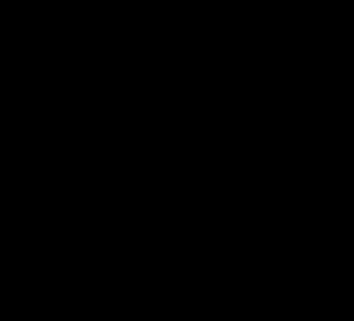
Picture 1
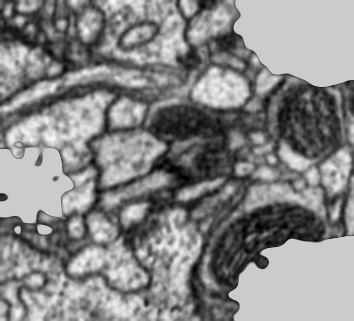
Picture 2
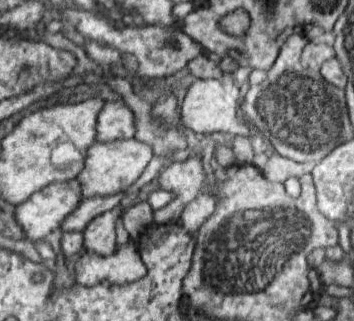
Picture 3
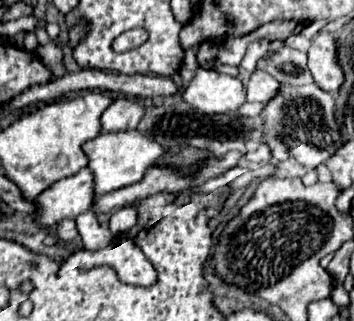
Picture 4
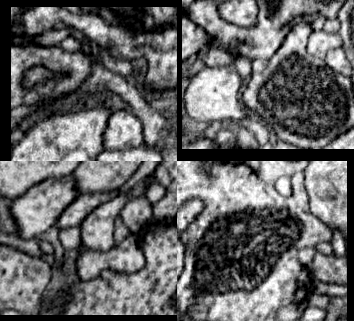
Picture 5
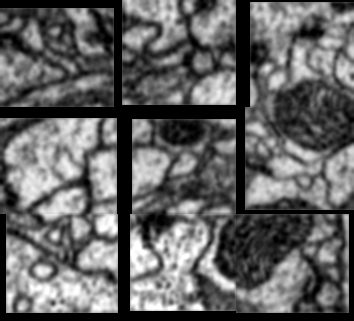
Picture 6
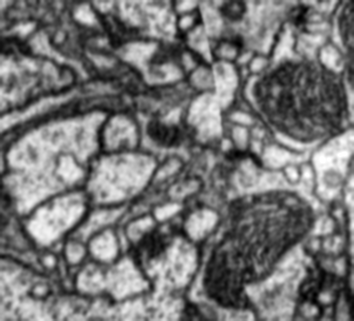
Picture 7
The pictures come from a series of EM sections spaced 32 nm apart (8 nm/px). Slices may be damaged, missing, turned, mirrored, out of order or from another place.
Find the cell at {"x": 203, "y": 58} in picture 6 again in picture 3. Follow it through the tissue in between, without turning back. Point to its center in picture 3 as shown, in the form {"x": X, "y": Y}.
{"x": 202, "y": 67}

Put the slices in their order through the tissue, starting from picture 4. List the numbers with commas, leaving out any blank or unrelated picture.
4, 2, 6, 7, 3, 5

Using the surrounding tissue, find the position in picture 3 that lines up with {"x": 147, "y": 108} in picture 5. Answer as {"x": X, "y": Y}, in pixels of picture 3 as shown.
{"x": 136, "y": 102}

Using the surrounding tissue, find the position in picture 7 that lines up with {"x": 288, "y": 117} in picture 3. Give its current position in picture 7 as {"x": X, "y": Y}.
{"x": 286, "y": 104}

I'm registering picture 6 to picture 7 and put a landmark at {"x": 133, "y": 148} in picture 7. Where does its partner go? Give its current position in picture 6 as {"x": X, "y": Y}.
{"x": 145, "y": 146}

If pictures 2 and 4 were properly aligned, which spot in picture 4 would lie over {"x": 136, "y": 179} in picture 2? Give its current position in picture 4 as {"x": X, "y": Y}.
{"x": 128, "y": 185}

